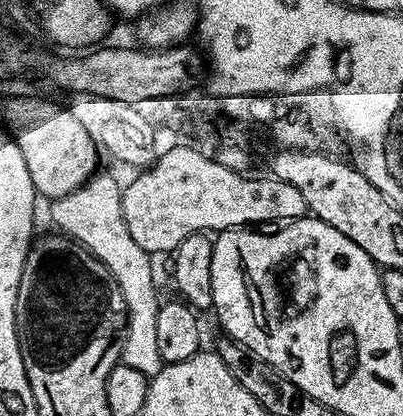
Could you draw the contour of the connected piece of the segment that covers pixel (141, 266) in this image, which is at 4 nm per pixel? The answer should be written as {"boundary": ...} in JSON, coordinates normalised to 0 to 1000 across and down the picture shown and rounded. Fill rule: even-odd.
{"boundary":[[[246,413],[223,428],[211,445],[179,459],[164,474],[141,476],[134,493],[134,531],[161,567],[196,579],[221,608],[238,613],[248,632],[278,651],[288,680],[313,721],[318,779],[313,817],[303,832],[303,868],[318,882],[337,882],[367,911],[397,894],[407,870],[397,863],[397,832],[387,825],[387,757],[397,712],[382,697],[382,647],[372,639],[375,611],[360,608],[318,565],[303,505],[305,447],[268,418]]]}

